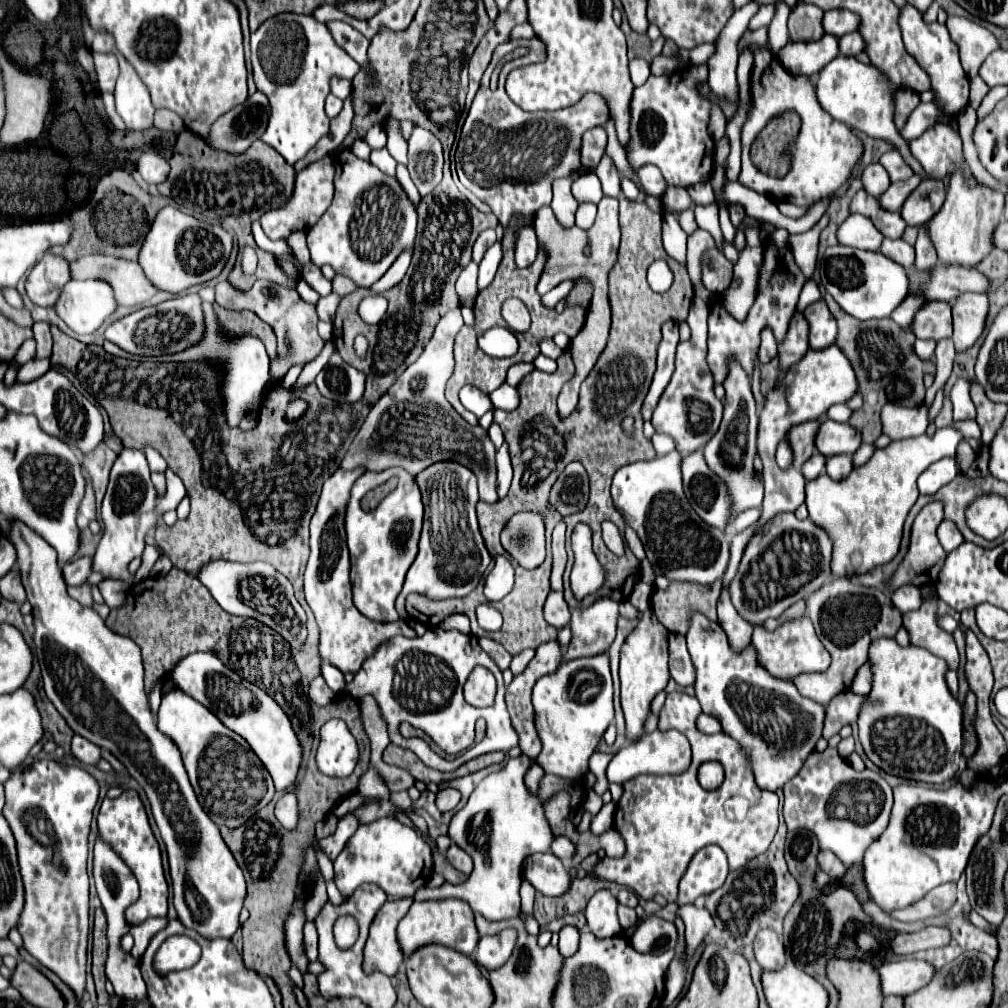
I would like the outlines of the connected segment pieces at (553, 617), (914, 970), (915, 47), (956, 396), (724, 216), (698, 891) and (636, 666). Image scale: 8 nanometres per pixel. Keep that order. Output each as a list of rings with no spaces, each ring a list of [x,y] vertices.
[[[550,591],[546,603],[544,603],[544,619],[552,623],[556,629],[562,629],[570,623],[570,607],[564,601],[562,593]]]
[[[900,959],[896,963],[884,963],[876,969],[880,977],[880,987],[884,997],[888,995],[910,995],[924,987],[932,975],[934,967],[920,959]]]
[[[906,5],[900,11],[900,29],[902,29],[906,51],[916,59],[916,63],[930,77],[930,85],[932,85],[932,91],[934,91],[934,101],[940,105],[940,109],[948,117],[958,115],[968,105],[970,81],[968,81],[968,77],[966,77],[966,73],[960,65],[960,59],[958,59],[958,53],[956,53],[956,43],[950,39],[950,33],[948,33],[946,25],[940,25],[940,23],[926,25],[920,11],[912,9],[912,5]]]
[[[958,379],[956,385],[952,387],[950,401],[952,401],[952,411],[954,411],[954,421],[976,417],[976,409],[968,393],[968,383],[964,379]]]
[[[722,194],[720,195],[720,207],[719,207],[719,223],[720,228],[723,233],[724,239],[733,244],[733,239],[735,237],[736,228],[732,225],[729,217],[729,213],[727,211],[727,204],[732,203],[726,203],[726,211],[722,211]]]
[[[716,845],[700,849],[680,881],[678,903],[680,905],[694,903],[696,897],[712,893],[726,881],[726,875],[728,875],[728,861],[722,849]]]
[[[648,609],[640,613],[636,629],[626,637],[620,655],[620,685],[622,685],[622,709],[626,717],[626,735],[630,741],[638,741],[644,731],[644,721],[650,715],[650,703],[656,693],[664,691],[670,679],[668,673],[668,629],[660,625],[658,617]]]

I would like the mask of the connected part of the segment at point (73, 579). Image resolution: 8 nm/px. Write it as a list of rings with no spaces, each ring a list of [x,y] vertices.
[[[80,557],[70,563],[64,563],[64,583],[66,585],[80,585],[86,583],[86,577],[92,573],[92,559]]]

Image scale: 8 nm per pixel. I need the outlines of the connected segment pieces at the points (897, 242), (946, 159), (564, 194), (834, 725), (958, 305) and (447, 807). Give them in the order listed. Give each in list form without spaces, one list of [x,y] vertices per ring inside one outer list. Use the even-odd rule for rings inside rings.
[[[884,239],[880,245],[880,251],[888,259],[902,265],[906,271],[910,271],[914,267],[914,247],[908,245],[904,239]]]
[[[946,123],[928,127],[920,137],[908,141],[908,147],[932,179],[944,179],[946,173],[966,165],[960,135]]]
[[[580,167],[576,169],[576,173],[570,173],[568,177],[562,177],[562,179],[556,179],[552,183],[552,189],[554,189],[554,199],[552,199],[552,209],[556,213],[556,219],[564,225],[564,227],[572,227],[574,225],[574,213],[576,213],[576,199],[574,195],[570,193],[570,185],[574,183],[574,179],[578,179],[580,175],[588,173],[590,169],[588,167]]]
[[[850,689],[836,695],[828,705],[826,705],[826,717],[824,717],[824,731],[822,737],[830,739],[832,735],[836,735],[844,725],[850,725],[852,721],[856,721],[858,711],[864,703],[862,695],[852,693]]]
[[[962,293],[952,303],[954,335],[952,341],[956,351],[964,351],[974,345],[982,335],[988,315],[988,297],[984,293]]]
[[[442,789],[442,791],[438,791],[436,805],[438,805],[438,809],[442,813],[452,811],[458,803],[460,803],[460,791],[458,789]]]

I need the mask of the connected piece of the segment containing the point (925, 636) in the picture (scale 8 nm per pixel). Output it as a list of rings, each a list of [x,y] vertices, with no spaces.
[[[922,585],[922,593],[928,597],[920,609],[904,613],[904,627],[910,633],[910,643],[928,649],[932,655],[944,657],[948,669],[956,671],[960,655],[950,633],[944,633],[936,625],[936,599],[930,597],[932,587]]]

